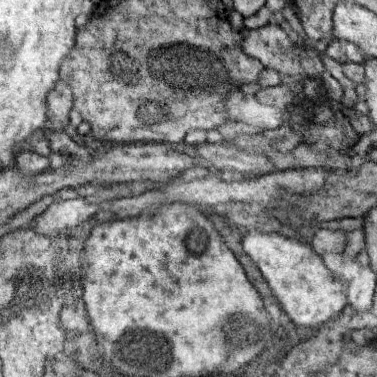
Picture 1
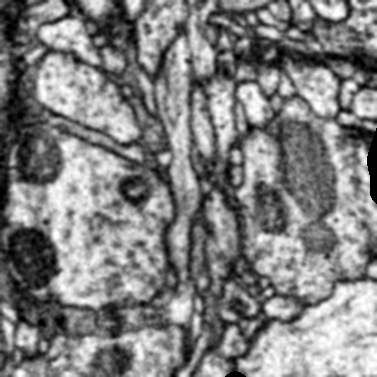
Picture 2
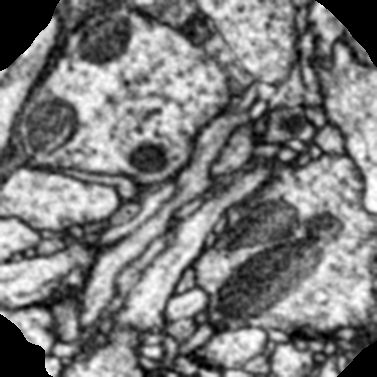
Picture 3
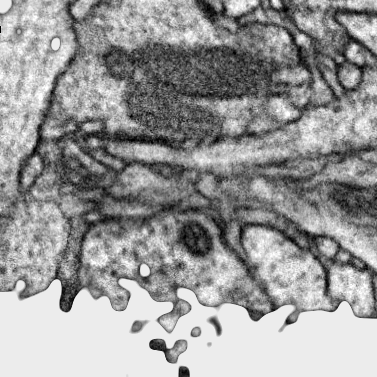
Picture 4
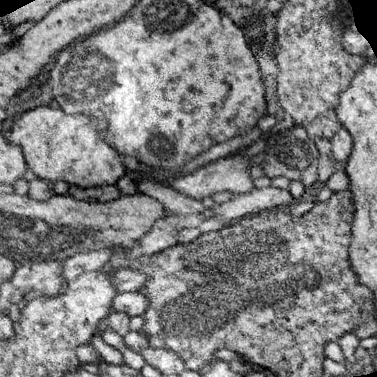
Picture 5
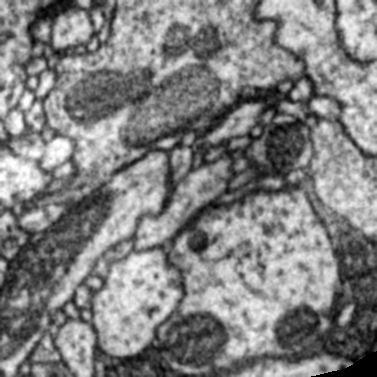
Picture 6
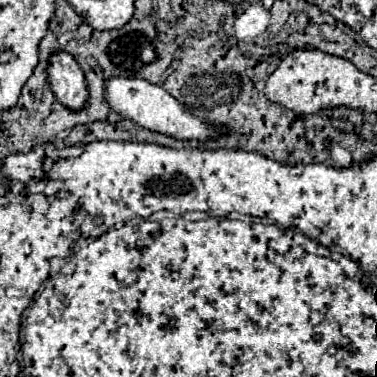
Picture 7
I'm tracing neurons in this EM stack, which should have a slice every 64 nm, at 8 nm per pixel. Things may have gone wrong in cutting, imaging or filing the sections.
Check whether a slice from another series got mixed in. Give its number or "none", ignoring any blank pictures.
7

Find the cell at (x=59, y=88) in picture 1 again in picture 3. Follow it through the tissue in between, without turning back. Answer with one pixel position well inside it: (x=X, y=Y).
(x=328, y=138)

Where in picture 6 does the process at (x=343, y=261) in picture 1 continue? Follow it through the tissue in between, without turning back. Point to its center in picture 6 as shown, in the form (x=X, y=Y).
(x=75, y=342)

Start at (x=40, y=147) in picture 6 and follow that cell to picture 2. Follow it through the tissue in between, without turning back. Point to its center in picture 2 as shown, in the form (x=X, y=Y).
(x=267, y=80)

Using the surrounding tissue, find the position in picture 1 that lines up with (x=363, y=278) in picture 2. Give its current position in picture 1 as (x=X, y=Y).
(x=75, y=27)

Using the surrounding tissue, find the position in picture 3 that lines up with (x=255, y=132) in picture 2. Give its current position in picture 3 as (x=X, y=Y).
(x=209, y=274)

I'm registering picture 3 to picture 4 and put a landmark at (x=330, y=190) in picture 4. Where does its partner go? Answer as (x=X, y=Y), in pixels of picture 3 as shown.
(x=88, y=288)

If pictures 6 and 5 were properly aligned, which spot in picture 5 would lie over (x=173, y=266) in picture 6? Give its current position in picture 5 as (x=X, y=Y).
(x=123, y=144)

